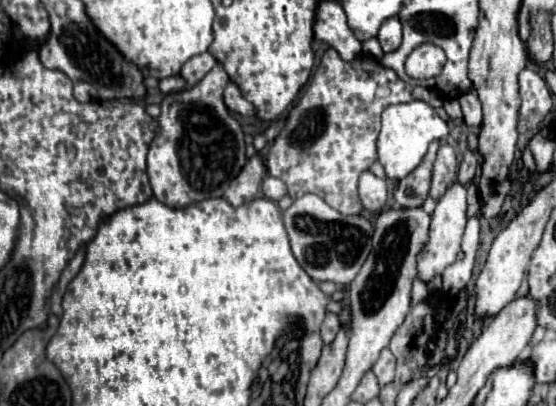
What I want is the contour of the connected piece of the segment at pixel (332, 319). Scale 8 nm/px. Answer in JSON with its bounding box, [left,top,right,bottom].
[322,314,340,344]

